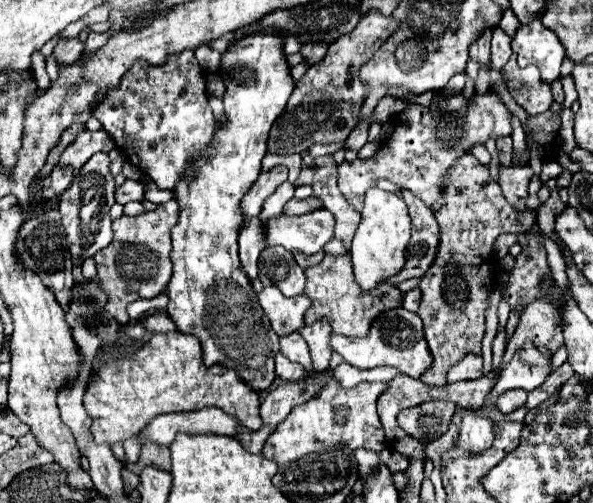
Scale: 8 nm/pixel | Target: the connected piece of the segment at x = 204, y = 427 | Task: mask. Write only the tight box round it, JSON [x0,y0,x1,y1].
[137,408,237,446]

